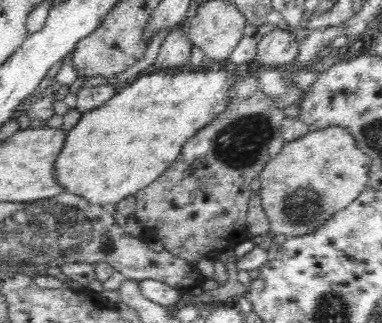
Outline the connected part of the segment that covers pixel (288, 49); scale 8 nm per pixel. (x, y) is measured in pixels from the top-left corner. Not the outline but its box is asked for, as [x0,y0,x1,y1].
[256,27,299,68]

